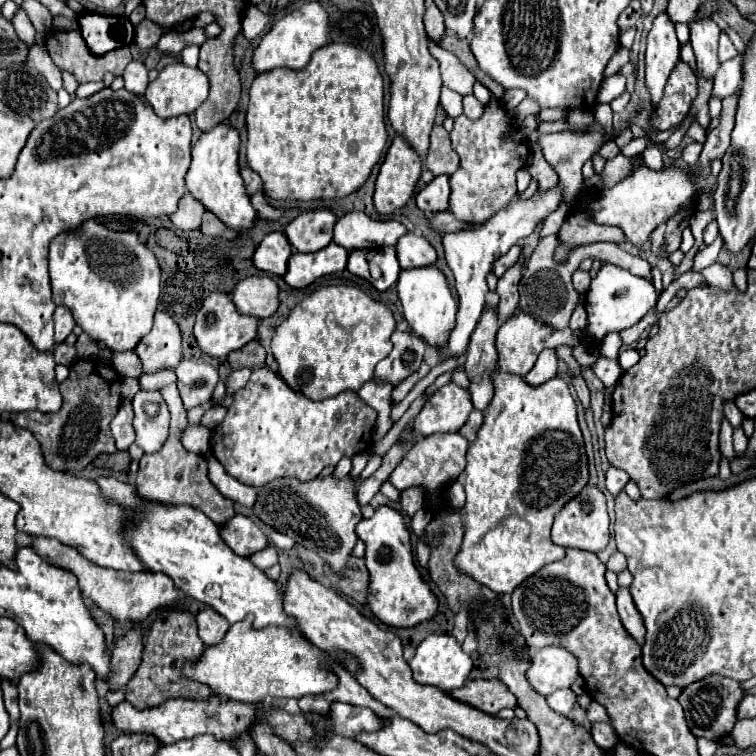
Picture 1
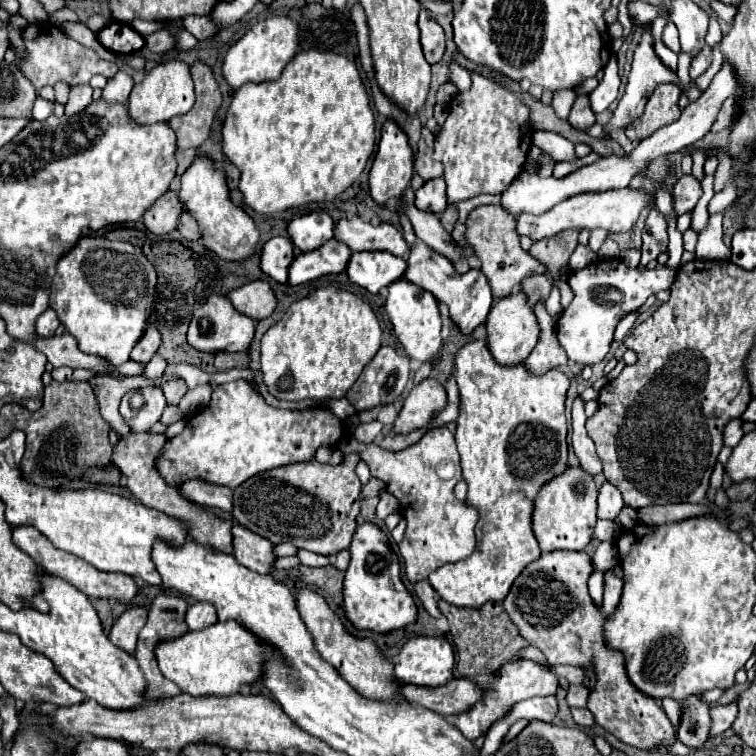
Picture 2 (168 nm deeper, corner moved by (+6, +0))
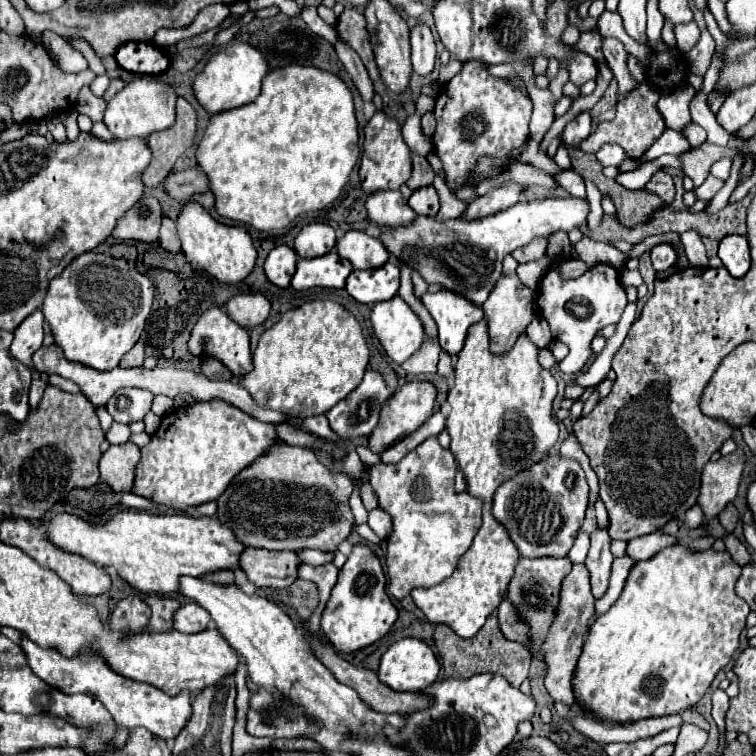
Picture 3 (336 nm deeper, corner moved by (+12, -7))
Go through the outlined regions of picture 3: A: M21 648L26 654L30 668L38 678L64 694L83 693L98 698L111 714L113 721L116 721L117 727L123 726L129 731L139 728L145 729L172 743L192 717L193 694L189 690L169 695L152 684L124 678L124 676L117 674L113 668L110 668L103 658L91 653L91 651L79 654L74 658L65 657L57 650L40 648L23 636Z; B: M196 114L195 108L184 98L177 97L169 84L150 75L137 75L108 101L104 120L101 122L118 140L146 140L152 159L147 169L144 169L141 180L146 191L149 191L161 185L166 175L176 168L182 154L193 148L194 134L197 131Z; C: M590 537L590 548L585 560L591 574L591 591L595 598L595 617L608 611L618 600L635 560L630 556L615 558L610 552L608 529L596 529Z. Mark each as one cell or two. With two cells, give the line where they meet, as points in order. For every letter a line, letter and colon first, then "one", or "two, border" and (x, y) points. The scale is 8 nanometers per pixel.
A: one
B: two, border (177, 97), (174, 105), (175, 115), (173, 124), (164, 129), (152, 131), (144, 138)
C: two, border (615, 559), (610, 567), (607, 589), (600, 597), (595, 599)

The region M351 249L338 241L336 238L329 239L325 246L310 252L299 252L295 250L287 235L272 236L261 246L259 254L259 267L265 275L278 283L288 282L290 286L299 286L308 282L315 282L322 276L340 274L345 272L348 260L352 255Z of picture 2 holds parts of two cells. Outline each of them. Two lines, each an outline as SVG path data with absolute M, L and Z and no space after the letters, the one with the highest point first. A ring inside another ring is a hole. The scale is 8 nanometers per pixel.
M287 235L272 236L261 246L259 267L265 275L278 283L288 281L288 268L297 251Z
M336 238L329 239L325 246L310 252L299 252L288 268L288 283L299 286L315 282L322 276L345 272L351 249Z

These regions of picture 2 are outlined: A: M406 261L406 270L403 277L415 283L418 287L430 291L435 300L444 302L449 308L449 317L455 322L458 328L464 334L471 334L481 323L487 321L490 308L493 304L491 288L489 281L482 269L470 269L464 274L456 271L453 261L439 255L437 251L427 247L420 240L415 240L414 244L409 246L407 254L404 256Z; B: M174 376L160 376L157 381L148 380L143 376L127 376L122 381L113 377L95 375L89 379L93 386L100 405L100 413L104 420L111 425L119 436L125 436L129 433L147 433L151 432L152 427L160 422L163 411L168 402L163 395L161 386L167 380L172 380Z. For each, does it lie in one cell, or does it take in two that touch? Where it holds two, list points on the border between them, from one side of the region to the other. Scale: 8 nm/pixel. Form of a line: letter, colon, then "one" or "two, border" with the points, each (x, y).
A: one
B: two, border (160, 386), (155, 384), (130, 388), (121, 397), (118, 405), (119, 415), (132, 431)

